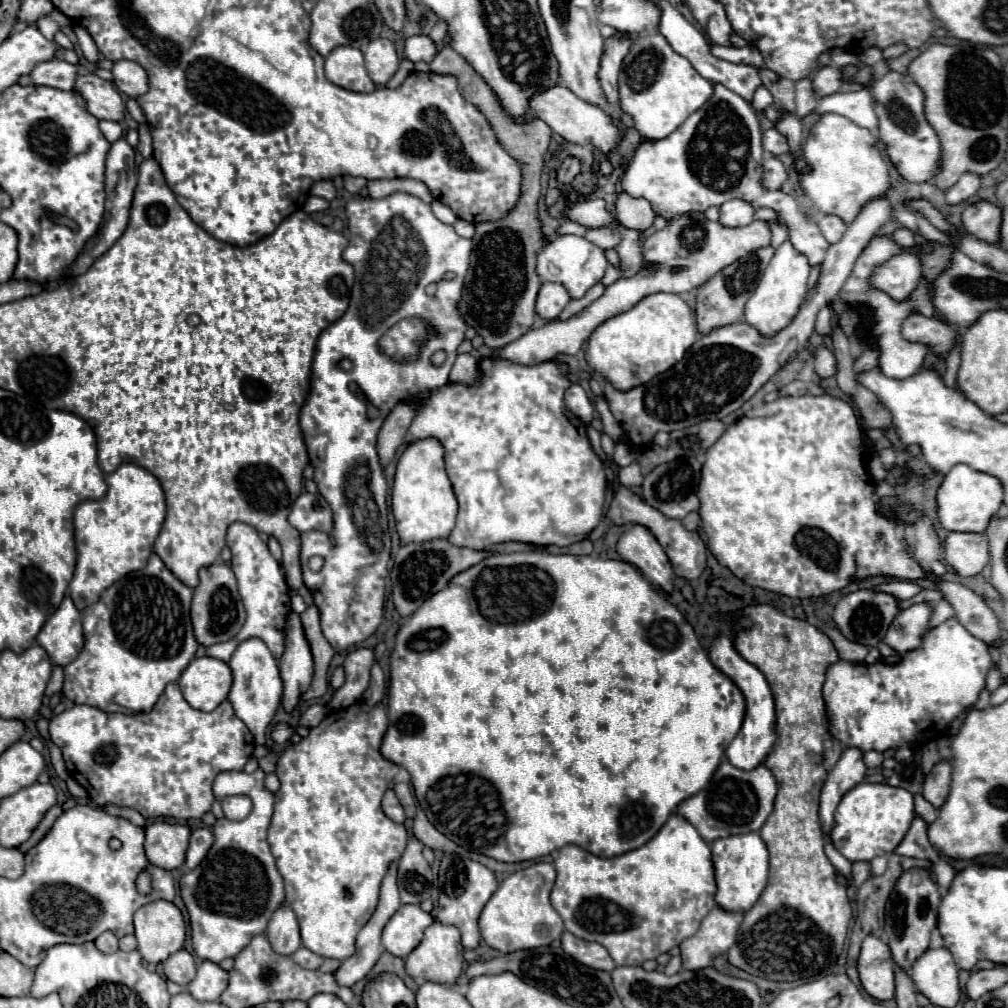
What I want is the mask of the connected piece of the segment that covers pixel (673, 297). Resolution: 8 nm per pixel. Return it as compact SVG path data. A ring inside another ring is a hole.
M655 292L639 300L631 310L601 322L587 340L585 360L617 390L627 392L677 364L695 340L697 328L687 302L677 294Z

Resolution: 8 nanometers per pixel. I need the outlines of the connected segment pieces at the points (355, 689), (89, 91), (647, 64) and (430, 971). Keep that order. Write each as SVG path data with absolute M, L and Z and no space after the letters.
M357 648L347 654L347 658L343 662L345 684L335 692L333 700L329 702L331 708L341 710L345 706L357 704L361 700L363 692L369 686L369 672L371 672L373 662L375 662L373 652L367 648Z
M79 74L73 92L85 100L87 112L97 120L123 120L125 104L121 94L111 82L101 80L97 74Z
M655 32L633 40L619 74L619 96L621 110L633 116L639 134L647 140L661 140L713 96L713 84L701 78L691 62L671 48L663 34Z
M433 922L425 930L425 938L421 940L421 944L407 956L405 966L407 966L407 974L413 976L415 980L431 980L431 982L439 982L439 984L451 986L463 972L461 932L451 924Z

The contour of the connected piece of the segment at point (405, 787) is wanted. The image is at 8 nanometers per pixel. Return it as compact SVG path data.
M397 782L397 784L393 786L393 792L395 792L395 796L399 798L401 806L405 808L405 814L407 814L409 818L413 818L413 816L415 816L415 798L413 798L413 794L411 794L409 784L407 784L407 782Z

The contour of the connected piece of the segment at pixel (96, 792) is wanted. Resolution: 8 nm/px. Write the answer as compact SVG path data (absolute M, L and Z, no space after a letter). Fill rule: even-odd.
M171 682L165 688L155 708L147 714L107 714L93 706L75 704L49 722L49 734L51 742L61 748L69 774L79 780L95 806L113 802L119 806L135 808L145 818L167 816L177 820L201 818L205 812L209 812L213 804L213 778L225 770L243 770L255 746L253 734L235 716L231 702L225 700L213 712L195 710L183 698L177 682Z

